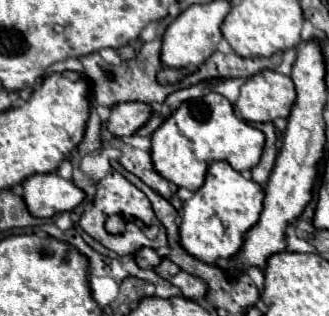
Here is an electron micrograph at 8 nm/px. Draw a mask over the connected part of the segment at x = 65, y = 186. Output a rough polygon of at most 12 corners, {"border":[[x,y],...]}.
{"border":[[57,172],[23,182],[23,200],[37,218],[69,212],[85,198]]}

